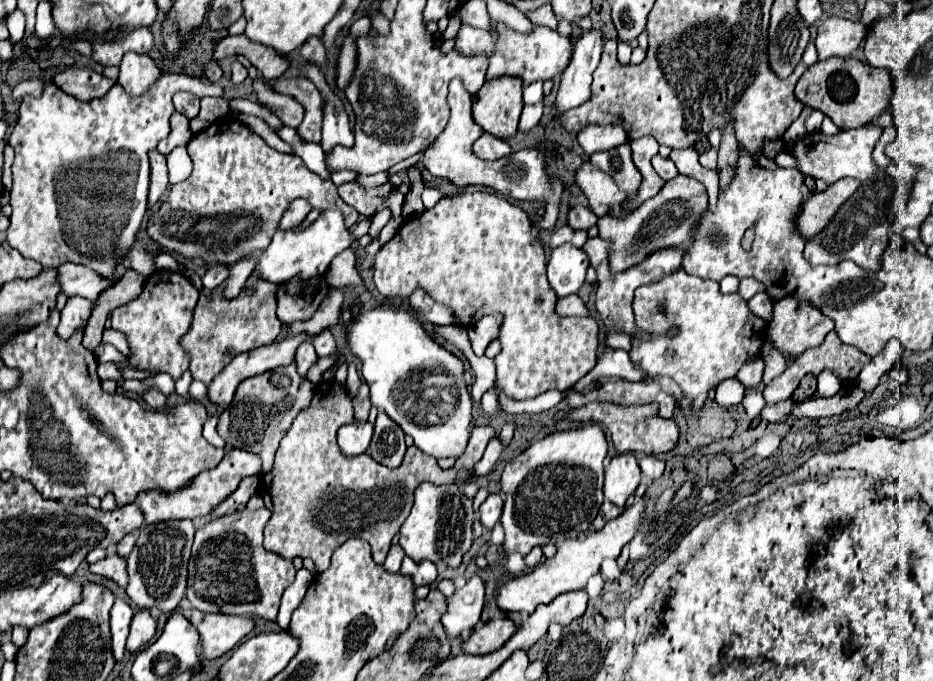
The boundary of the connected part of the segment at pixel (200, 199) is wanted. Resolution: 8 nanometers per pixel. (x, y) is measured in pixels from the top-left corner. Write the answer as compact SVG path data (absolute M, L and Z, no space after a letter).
M224 116L216 122L208 124L202 132L194 134L188 144L188 156L192 158L194 170L188 180L170 186L166 200L158 206L158 210L148 220L148 236L166 250L178 252L186 258L200 256L206 262L220 262L220 264L236 264L242 256L254 254L264 250L270 244L274 232L278 230L278 220L288 204L296 198L308 200L318 210L340 208L346 220L346 226L352 228L358 222L358 212L348 204L342 204L336 184L332 180L322 180L318 174L310 172L298 156L280 154L272 150L256 132L248 130L236 118Z

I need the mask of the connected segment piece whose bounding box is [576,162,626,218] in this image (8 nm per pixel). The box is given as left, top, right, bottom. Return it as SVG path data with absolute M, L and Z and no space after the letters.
M584 162L576 170L576 184L588 198L590 210L598 218L610 214L610 208L614 208L626 200L626 192L622 192L606 172L602 172L600 168L596 168L590 162Z

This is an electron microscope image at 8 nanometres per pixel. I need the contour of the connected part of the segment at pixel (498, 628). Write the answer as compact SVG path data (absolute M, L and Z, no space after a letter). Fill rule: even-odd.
M508 618L486 622L486 624L474 628L468 640L462 640L462 650L466 654L484 654L484 652L490 654L490 652L502 648L502 644L506 644L508 638L516 630L518 628Z

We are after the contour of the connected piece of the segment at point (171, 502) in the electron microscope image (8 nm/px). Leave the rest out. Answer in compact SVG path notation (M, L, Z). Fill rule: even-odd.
M230 450L216 468L202 472L198 478L190 482L190 486L172 494L142 492L136 504L140 506L146 524L156 524L156 522L166 522L166 520L184 520L184 518L190 518L190 520L202 518L202 516L208 516L220 502L224 502L246 476L258 476L260 468L262 468L262 462L256 454L244 452L244 450Z

